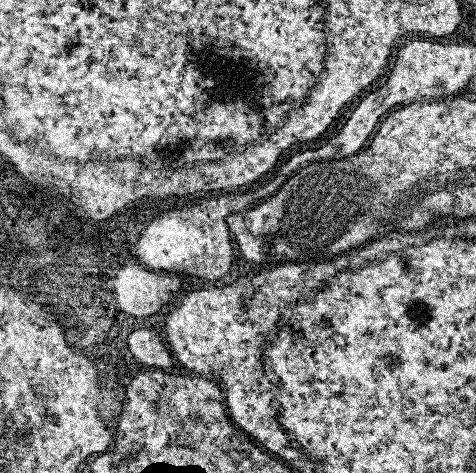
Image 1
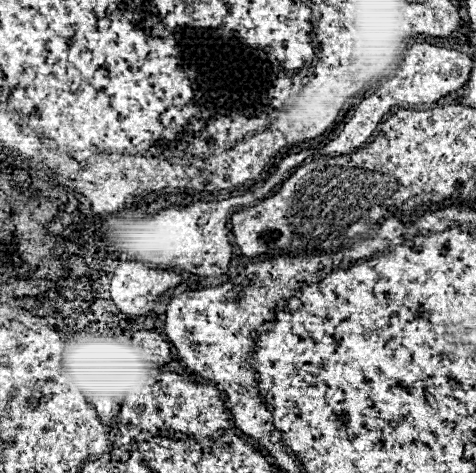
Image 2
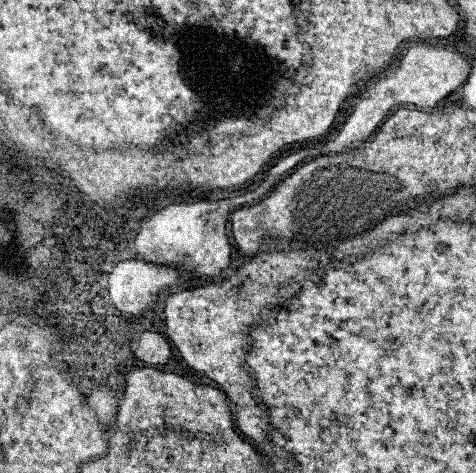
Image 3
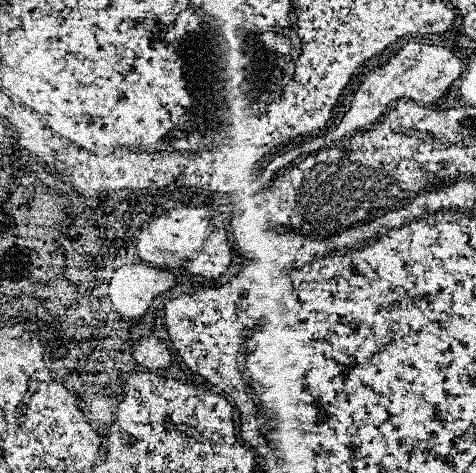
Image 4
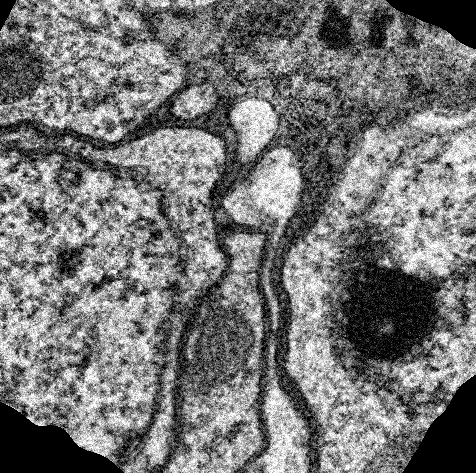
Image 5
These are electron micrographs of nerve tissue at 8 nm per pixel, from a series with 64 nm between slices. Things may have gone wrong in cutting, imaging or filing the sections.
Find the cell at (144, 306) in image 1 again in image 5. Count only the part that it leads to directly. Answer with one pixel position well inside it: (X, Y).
(255, 122)

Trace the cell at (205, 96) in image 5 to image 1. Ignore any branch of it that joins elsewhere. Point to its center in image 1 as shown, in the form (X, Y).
(146, 346)

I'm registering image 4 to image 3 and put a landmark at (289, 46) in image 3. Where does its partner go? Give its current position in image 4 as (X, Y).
(288, 41)

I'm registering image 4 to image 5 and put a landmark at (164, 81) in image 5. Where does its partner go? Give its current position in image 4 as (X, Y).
(145, 386)

